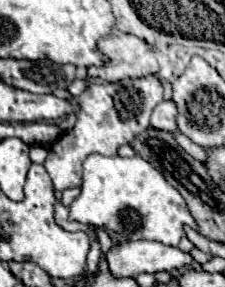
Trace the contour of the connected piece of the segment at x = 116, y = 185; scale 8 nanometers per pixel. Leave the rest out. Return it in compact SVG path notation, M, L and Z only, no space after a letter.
M92 154L86 158L80 196L72 200L68 220L102 228L114 242L156 240L166 246L178 246L184 236L184 224L196 224L194 218L190 218L180 192L138 154L132 158Z

